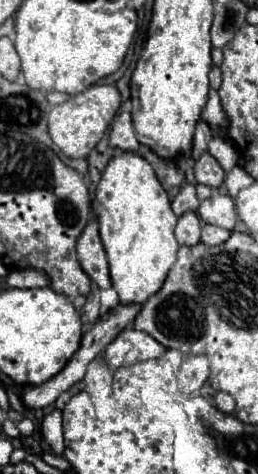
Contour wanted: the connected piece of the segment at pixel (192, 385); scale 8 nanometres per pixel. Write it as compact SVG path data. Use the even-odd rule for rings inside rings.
M185 356L177 374L179 390L183 394L197 394L209 378L209 364L205 356Z

